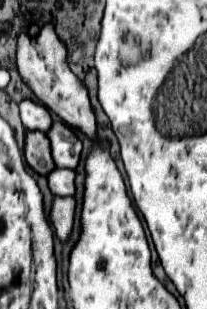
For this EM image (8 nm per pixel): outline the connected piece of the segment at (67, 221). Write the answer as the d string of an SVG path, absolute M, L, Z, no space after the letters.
M54 196L50 220L56 230L56 236L66 242L70 238L72 226L74 226L74 214L76 214L76 200L74 198L60 198Z

